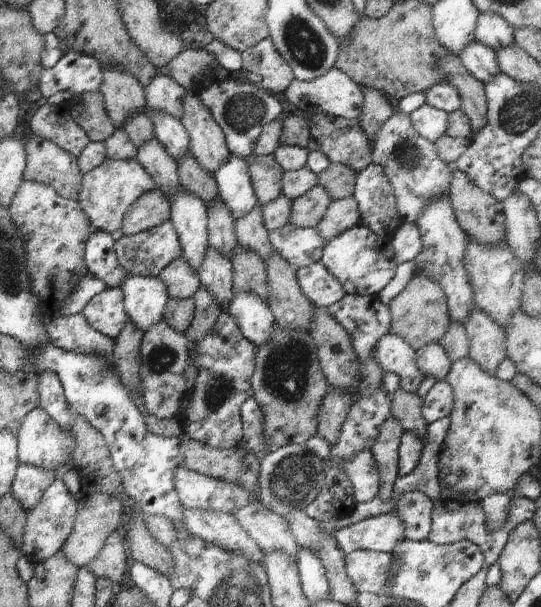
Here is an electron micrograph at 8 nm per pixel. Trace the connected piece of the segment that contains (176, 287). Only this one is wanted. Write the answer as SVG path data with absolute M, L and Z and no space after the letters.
M183 256L172 261L159 277L168 287L169 298L194 298L196 291L201 289L197 270L192 269L192 265L186 263Z

